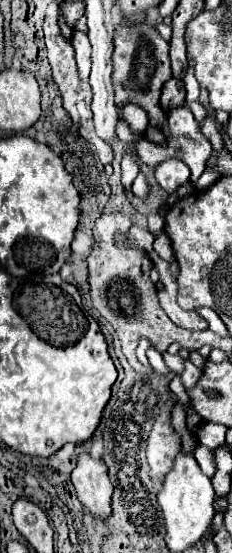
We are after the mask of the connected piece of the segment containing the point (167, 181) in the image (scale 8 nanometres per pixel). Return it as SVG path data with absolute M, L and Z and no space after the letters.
M168 159L156 167L156 181L166 193L176 193L176 189L182 187L188 179L190 169L184 163L178 163L178 159Z

